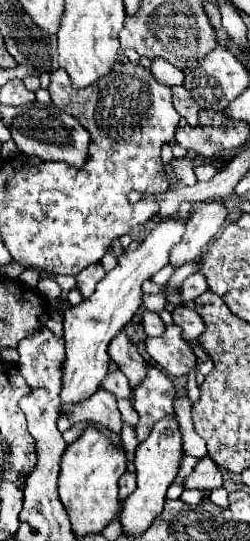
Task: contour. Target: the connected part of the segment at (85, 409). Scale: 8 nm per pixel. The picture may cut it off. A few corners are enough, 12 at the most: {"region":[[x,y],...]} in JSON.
{"region":[[105,389],[63,407],[71,423],[93,421],[121,431],[117,401]]}

